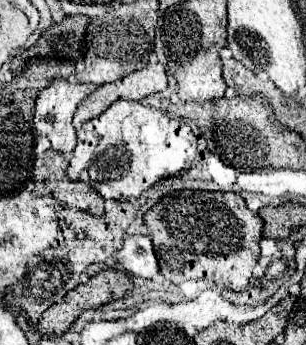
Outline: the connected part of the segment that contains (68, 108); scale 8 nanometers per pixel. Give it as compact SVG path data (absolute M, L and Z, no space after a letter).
M53 80L51 86L47 86L45 90L41 90L41 94L37 96L35 102L35 130L39 136L45 136L51 140L51 148L57 152L71 152L75 148L77 136L75 136L75 128L71 124L75 108L95 90L93 84L71 84L69 80Z

